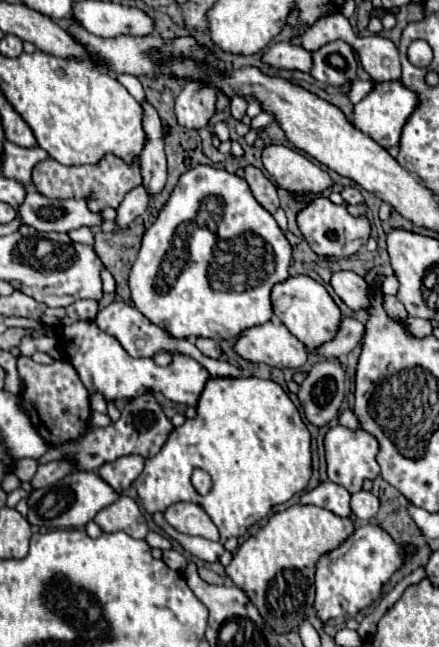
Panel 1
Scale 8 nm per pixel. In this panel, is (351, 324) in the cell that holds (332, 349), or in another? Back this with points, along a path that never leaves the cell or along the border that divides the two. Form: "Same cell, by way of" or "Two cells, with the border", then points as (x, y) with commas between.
Same cell, by way of (340, 336)

